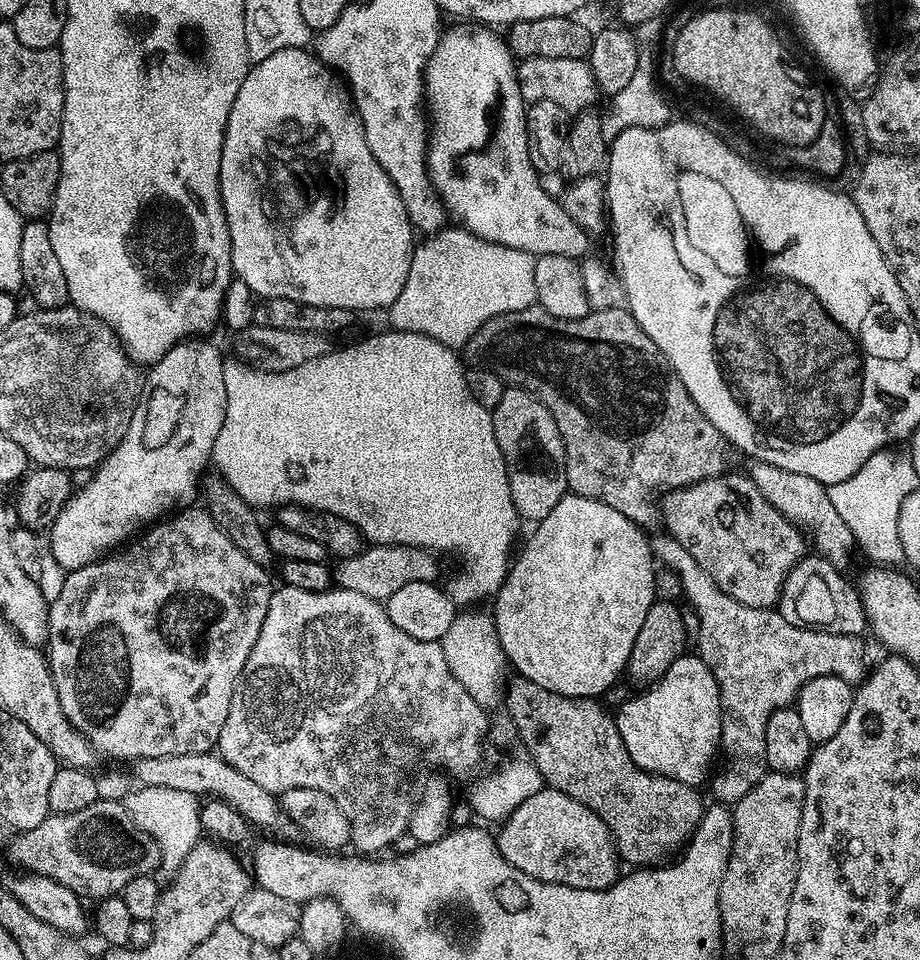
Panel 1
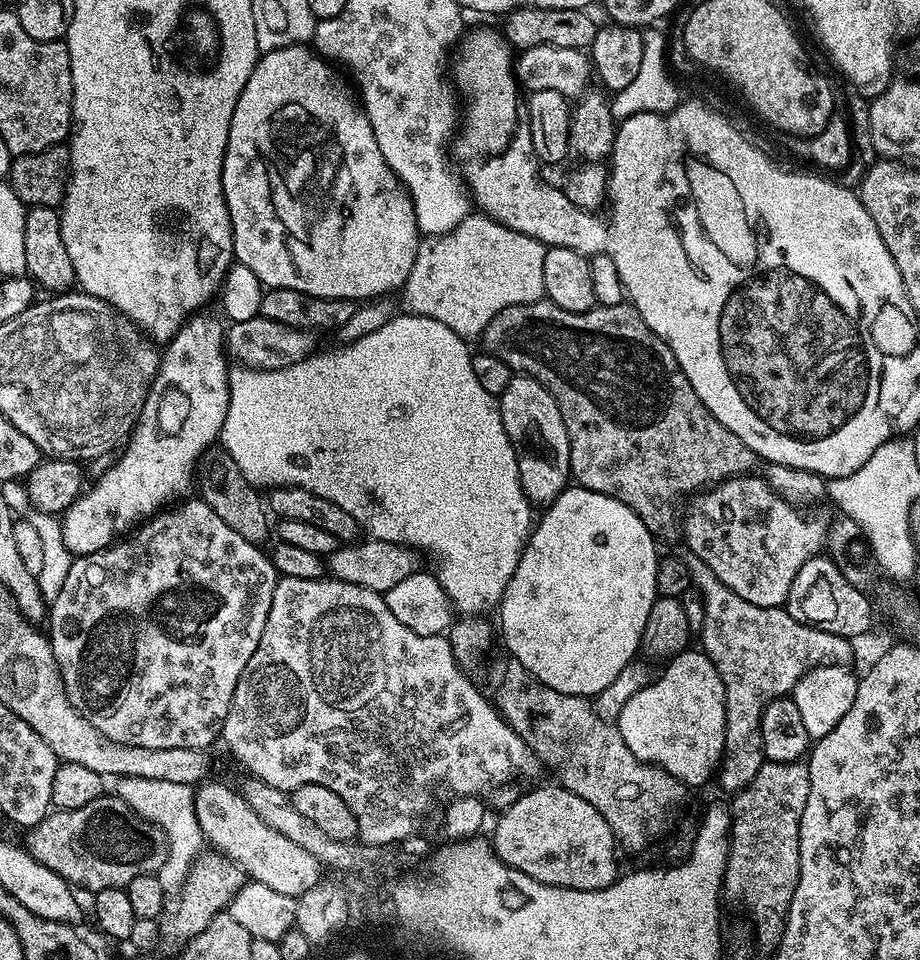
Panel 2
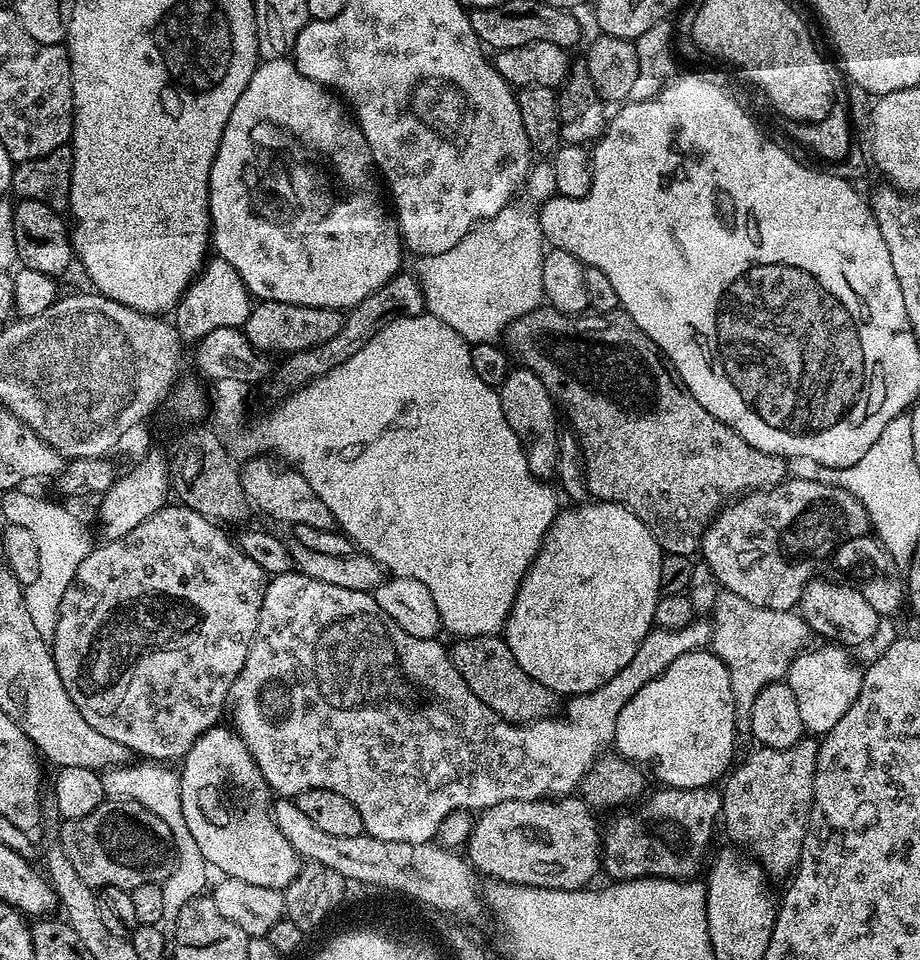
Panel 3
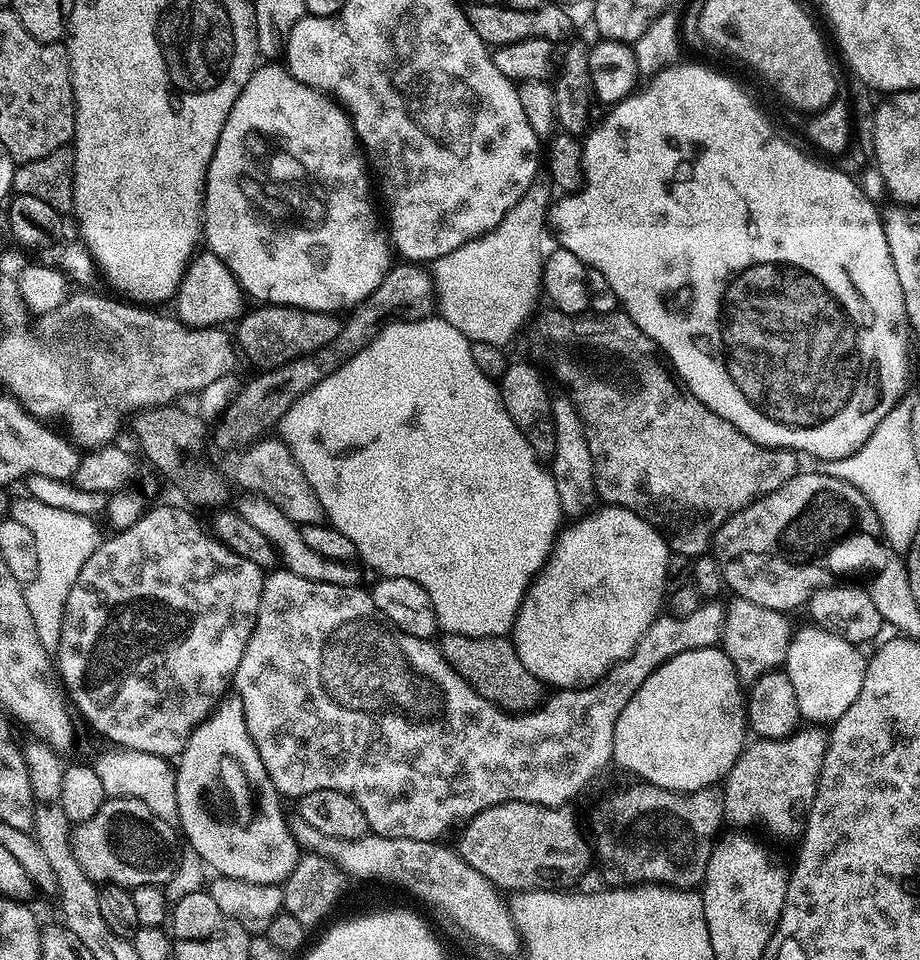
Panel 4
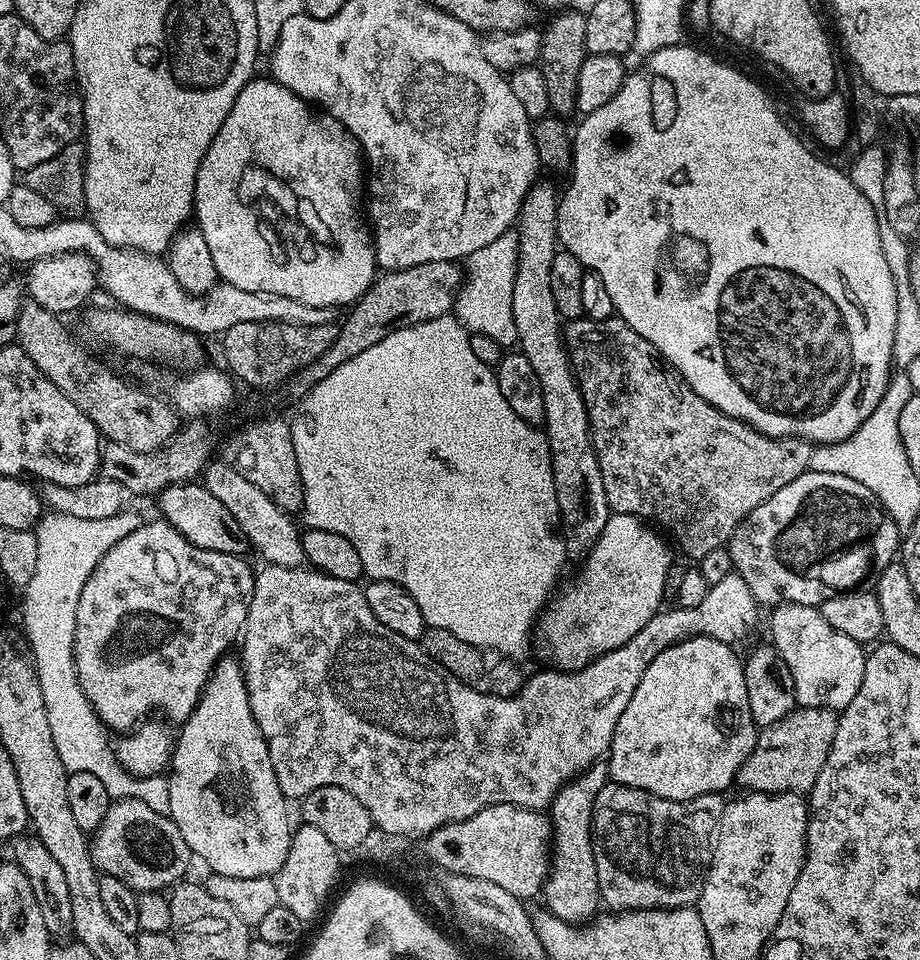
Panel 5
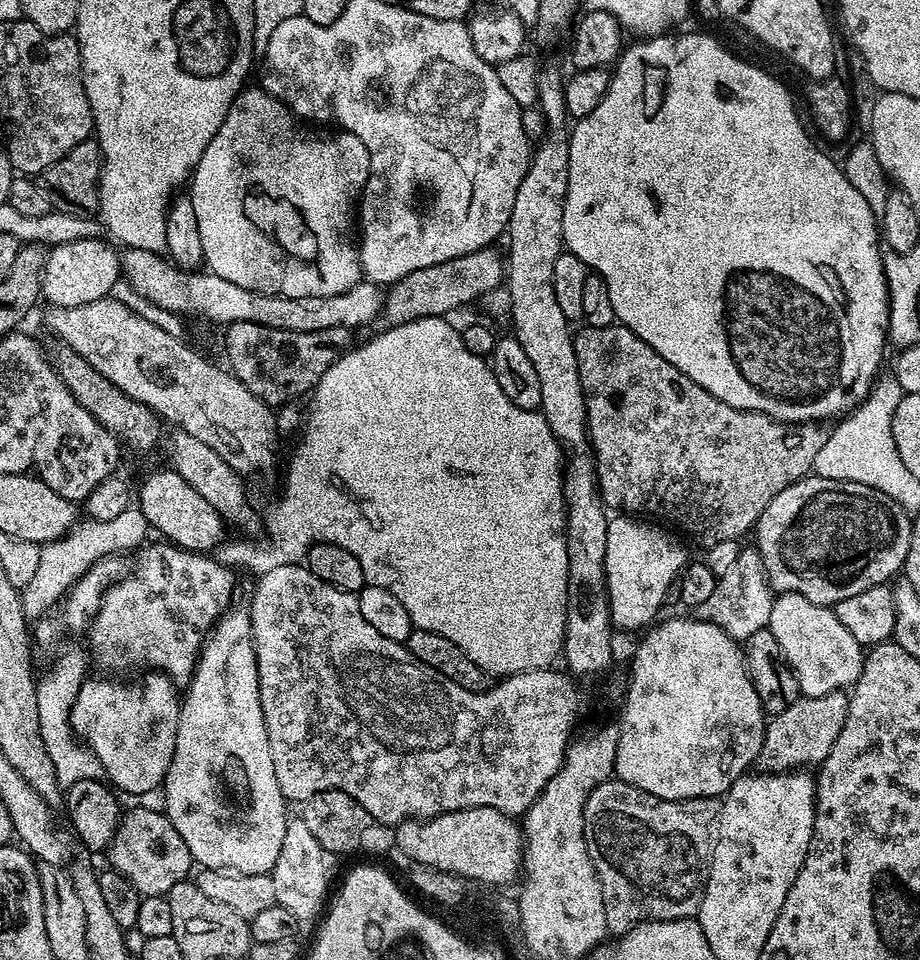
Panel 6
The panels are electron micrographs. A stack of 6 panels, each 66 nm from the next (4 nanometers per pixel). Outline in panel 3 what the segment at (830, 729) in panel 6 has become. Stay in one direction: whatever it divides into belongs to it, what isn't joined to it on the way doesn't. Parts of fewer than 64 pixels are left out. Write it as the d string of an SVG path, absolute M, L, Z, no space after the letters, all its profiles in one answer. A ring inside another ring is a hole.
M811 739L799 740L789 748L757 747L757 752L750 753L741 764L739 761L731 769L722 784L724 801L720 815L723 831L725 828L729 838L741 844L736 846L743 849L772 878L788 878L795 873L808 833L808 815L812 812L820 749L819 743Z

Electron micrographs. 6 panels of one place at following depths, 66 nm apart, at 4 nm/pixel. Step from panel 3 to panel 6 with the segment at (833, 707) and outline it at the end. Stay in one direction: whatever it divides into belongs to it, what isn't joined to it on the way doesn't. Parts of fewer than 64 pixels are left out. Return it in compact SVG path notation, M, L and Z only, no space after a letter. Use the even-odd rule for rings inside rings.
M781 592L772 601L768 629L778 638L780 655L794 674L801 696L851 689L864 668L865 649L827 604L815 604L797 592Z

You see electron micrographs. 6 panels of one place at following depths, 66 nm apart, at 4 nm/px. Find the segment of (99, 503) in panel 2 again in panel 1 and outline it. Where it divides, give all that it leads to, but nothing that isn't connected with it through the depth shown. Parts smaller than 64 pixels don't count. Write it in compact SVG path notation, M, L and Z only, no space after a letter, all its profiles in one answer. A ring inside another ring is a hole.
M192 338L183 344L176 344L158 363L147 369L148 377L145 380L143 377L136 409L130 418L130 426L126 426L122 442L118 442L116 449L96 465L89 475L93 476L73 491L62 514L58 514L51 526L50 556L59 567L71 570L95 564L119 549L129 538L135 537L139 520L159 521L195 501L192 499L196 496L196 487L202 484L200 471L209 467L214 442L218 438L218 430L222 430L228 405L224 381L225 357L220 356L214 345L204 342L203 339Z

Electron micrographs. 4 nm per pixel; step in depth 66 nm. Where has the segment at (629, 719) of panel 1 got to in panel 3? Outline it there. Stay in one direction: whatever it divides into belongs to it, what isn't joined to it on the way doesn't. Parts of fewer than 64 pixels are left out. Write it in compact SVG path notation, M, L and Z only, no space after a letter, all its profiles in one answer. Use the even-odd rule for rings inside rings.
M711 650L687 652L674 658L658 678L646 682L646 686L622 706L614 748L637 766L649 764L661 785L707 788L733 767L736 719L736 699L726 665Z

